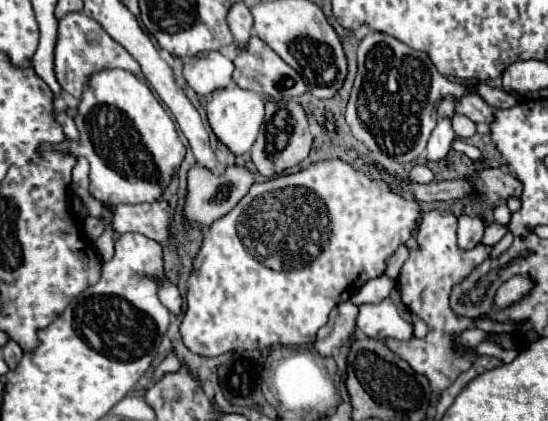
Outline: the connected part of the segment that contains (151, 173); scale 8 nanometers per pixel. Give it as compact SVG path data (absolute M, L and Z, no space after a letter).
M121 68L95 72L83 88L73 120L79 140L67 138L61 144L41 144L41 150L87 158L89 192L107 206L161 200L163 190L185 156L185 146L169 112L155 98L147 82Z

